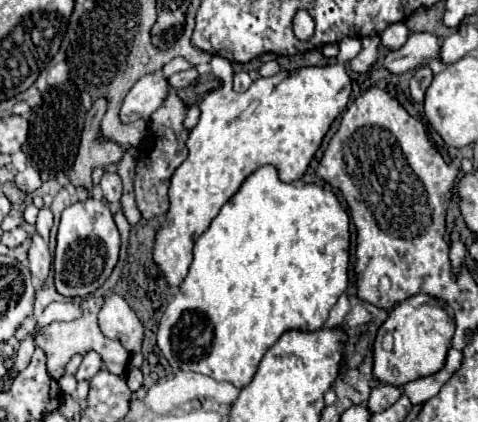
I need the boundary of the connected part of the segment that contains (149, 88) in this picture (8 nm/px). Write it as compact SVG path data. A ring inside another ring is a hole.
M152 74L140 78L124 98L124 104L120 108L120 120L124 124L134 122L138 118L148 120L152 112L156 112L162 106L164 98L168 96L168 90L170 86L166 78L154 80Z

